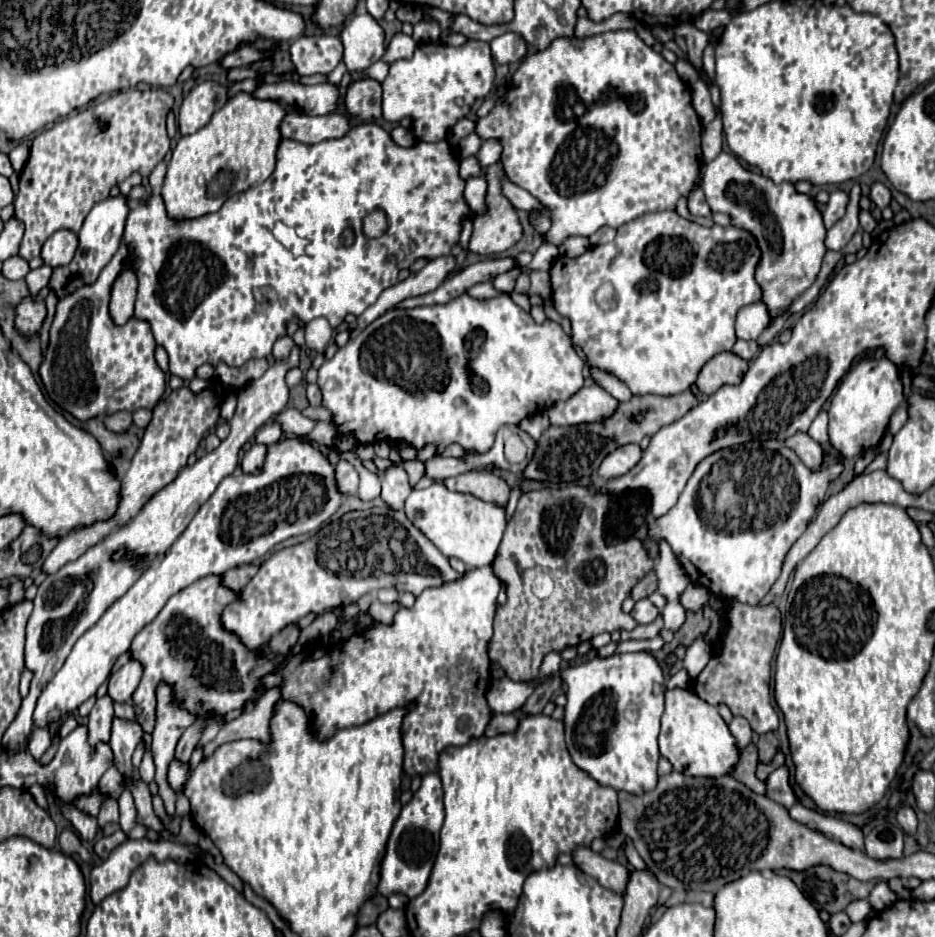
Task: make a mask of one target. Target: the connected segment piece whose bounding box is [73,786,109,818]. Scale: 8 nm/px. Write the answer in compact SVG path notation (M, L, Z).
M97 786L97 788L93 788L93 792L83 794L83 796L77 796L77 798L73 800L73 806L75 806L77 810L85 812L87 816L97 818L99 808L103 806L103 802L105 802L107 798L109 798L109 796L107 796L107 794L103 794L103 792L99 790L99 786Z

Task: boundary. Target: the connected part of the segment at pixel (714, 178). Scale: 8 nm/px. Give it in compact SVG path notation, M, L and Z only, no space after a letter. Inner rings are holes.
M721 152L713 162L705 166L703 192L711 212L725 212L733 220L733 226L745 228L757 236L761 244L761 264L757 266L757 282L765 296L763 302L771 316L779 316L785 308L799 298L817 278L825 248L825 226L815 202L795 192L793 184L773 184L761 174L745 170L733 154Z

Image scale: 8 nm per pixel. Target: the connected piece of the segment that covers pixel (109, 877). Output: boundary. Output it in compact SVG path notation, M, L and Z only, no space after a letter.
M127 838L123 844L119 844L119 846L109 854L109 858L107 858L105 862L97 864L97 866L91 870L91 900L93 900L95 904L99 904L105 896L109 896L109 894L113 894L113 892L125 888L127 882L129 882L129 878L131 878L131 874L133 874L133 870L135 870L139 864L143 864L145 860L149 860L149 858L155 858L157 862L171 859L179 864L185 864L194 857L195 855L191 853L187 846L179 843L165 842L165 840L161 840L161 842L151 842L151 840L147 840L147 838L143 838L143 840L131 840L131 838Z

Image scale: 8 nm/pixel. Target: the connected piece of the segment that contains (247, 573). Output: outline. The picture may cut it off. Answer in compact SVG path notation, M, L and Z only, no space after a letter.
M249 564L249 566L241 566L241 568L231 568L229 572L225 572L221 576L221 584L229 590L239 592L241 588L245 588L245 584L257 574L257 566Z

